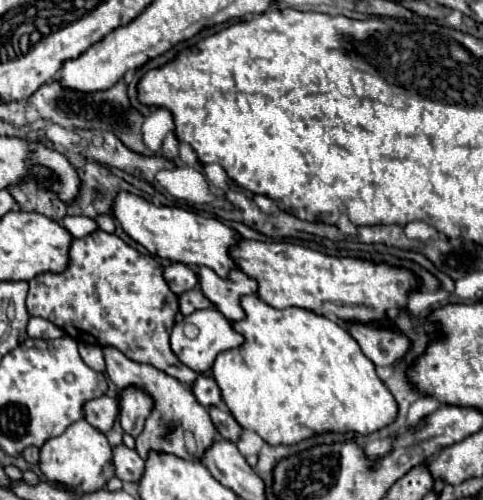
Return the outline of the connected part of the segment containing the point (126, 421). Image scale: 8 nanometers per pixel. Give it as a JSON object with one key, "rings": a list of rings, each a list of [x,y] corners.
{"rings":[[[127,386],[121,390],[121,398],[119,398],[119,424],[125,432],[129,432],[131,436],[137,436],[151,412],[151,408],[143,408],[143,402],[149,406],[151,398],[143,392],[139,392],[139,388],[135,386]]]}

